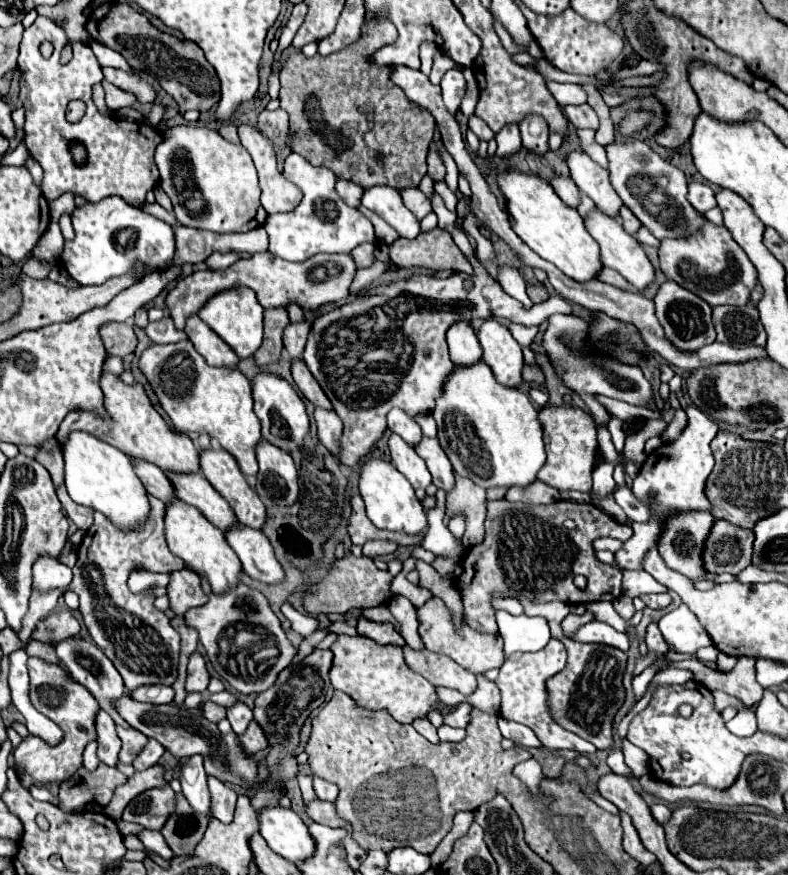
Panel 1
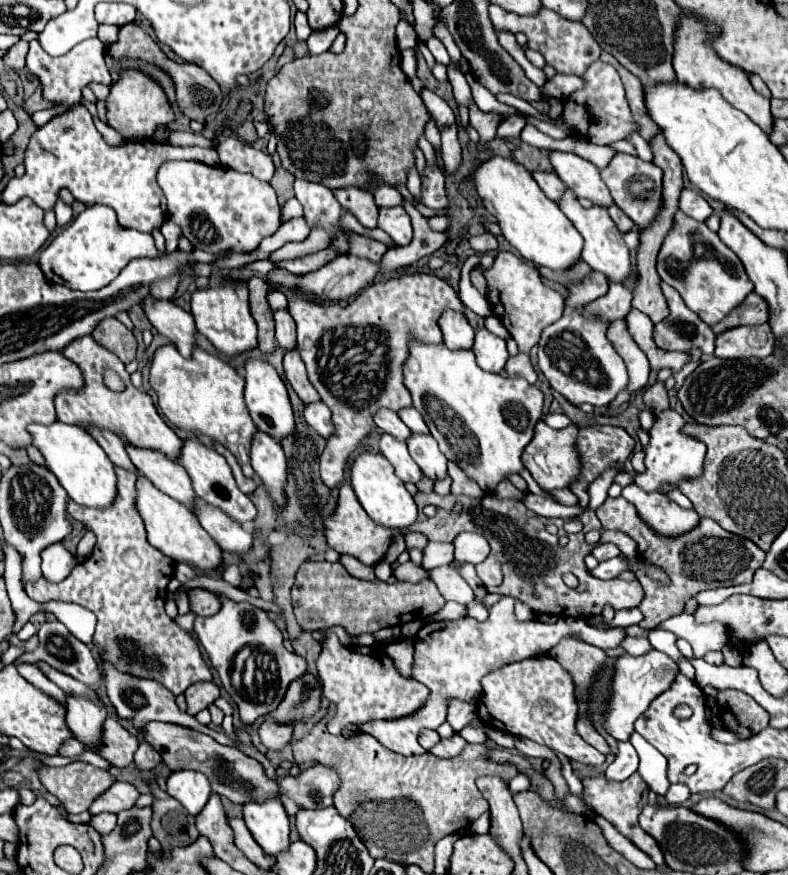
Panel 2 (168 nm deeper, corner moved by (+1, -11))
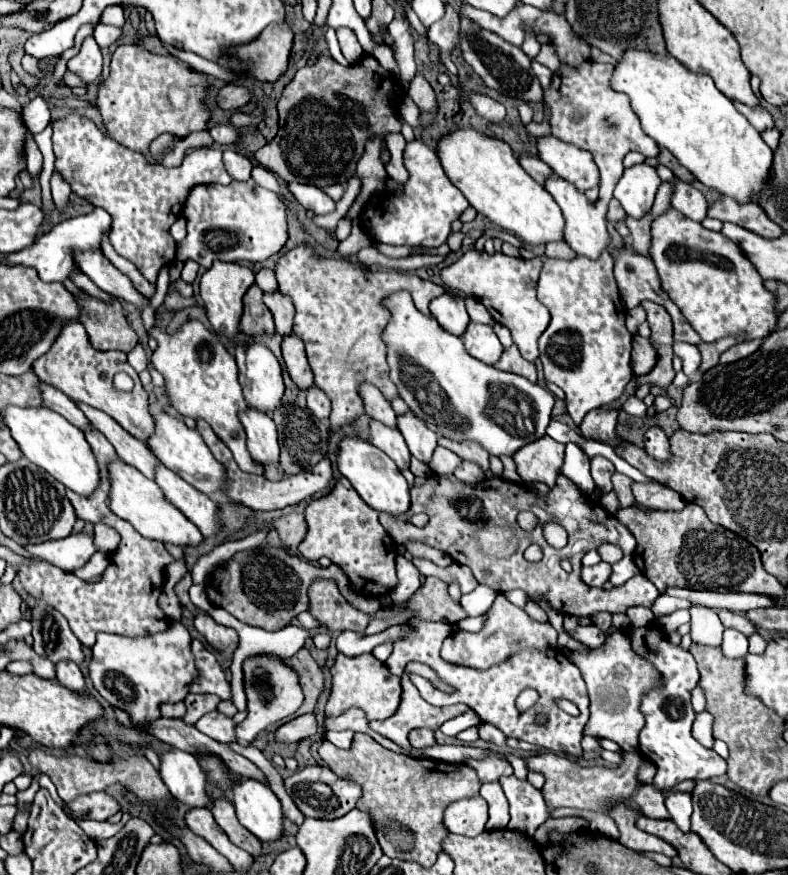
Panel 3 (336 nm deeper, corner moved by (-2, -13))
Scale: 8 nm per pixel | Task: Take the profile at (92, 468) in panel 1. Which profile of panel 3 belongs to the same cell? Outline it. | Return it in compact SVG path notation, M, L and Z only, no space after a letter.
M5 406L3 414L3 424L9 428L11 438L17 442L21 454L41 466L43 470L47 470L53 478L57 478L63 486L67 486L69 490L87 496L91 494L97 484L99 484L99 470L97 470L97 462L95 456L91 452L91 446L87 444L83 432L73 426L69 420L65 420L61 414L45 408L45 406Z

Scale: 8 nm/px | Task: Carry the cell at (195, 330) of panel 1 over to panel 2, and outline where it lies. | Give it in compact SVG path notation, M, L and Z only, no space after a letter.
M150 296L144 298L142 308L152 326L172 344L176 344L176 348L184 358L190 358L196 348L196 334L198 334L192 314L184 312L170 300L152 300Z

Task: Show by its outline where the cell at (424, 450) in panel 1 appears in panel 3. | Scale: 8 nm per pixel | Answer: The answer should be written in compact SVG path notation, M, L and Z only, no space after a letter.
M405 412L397 416L397 428L407 442L409 452L417 460L427 464L433 456L433 450L437 448L437 434L429 430L427 424L421 418L417 418L413 412Z

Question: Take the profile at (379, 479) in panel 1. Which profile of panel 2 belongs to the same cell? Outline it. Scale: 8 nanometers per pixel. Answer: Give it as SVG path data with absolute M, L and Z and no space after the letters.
M372 452L360 454L354 460L350 472L352 472L352 488L354 488L362 508L378 526L384 526L390 530L404 530L416 522L416 518L418 518L416 502L410 496L410 492L406 490L404 482L394 474L392 464L382 454L372 454Z

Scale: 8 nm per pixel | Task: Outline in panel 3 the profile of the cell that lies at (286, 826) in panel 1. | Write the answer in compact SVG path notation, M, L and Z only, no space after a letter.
M241 778L233 786L231 798L239 822L259 840L277 840L283 832L283 812L279 798L265 782Z

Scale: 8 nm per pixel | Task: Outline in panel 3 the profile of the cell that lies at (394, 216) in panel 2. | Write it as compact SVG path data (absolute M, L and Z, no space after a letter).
M419 138L407 142L403 150L403 164L409 172L409 180L403 184L399 196L385 194L381 204L367 204L363 212L363 228L371 240L391 244L391 246L441 246L451 234L451 222L457 220L469 206L463 194L445 178L439 166L437 154L425 146Z

